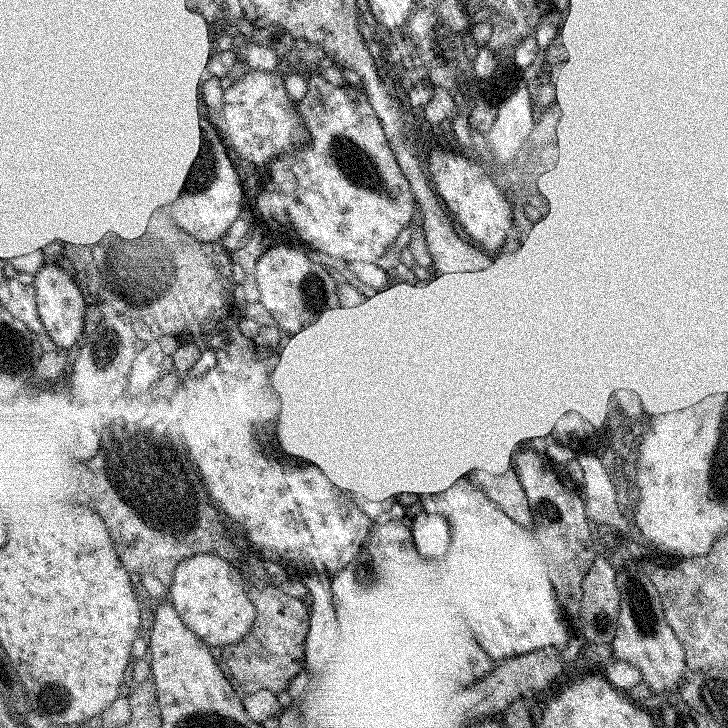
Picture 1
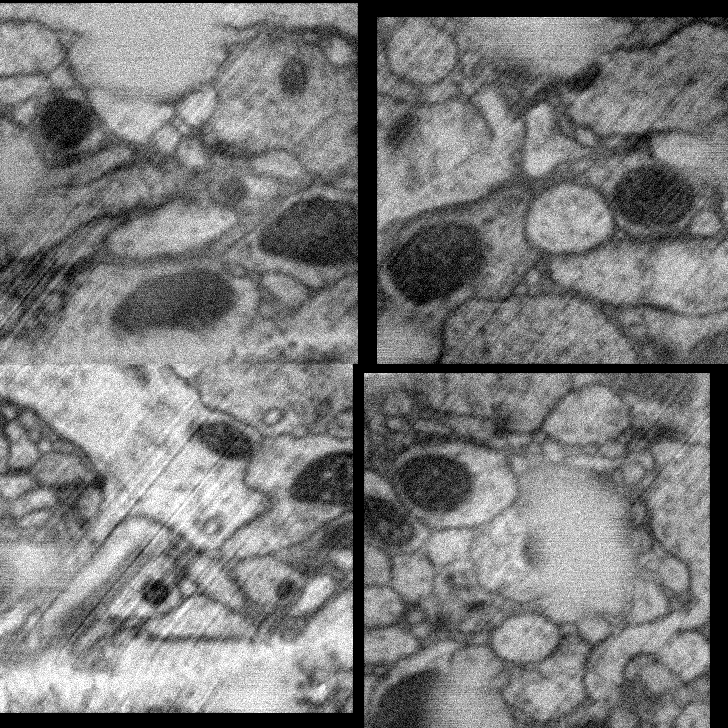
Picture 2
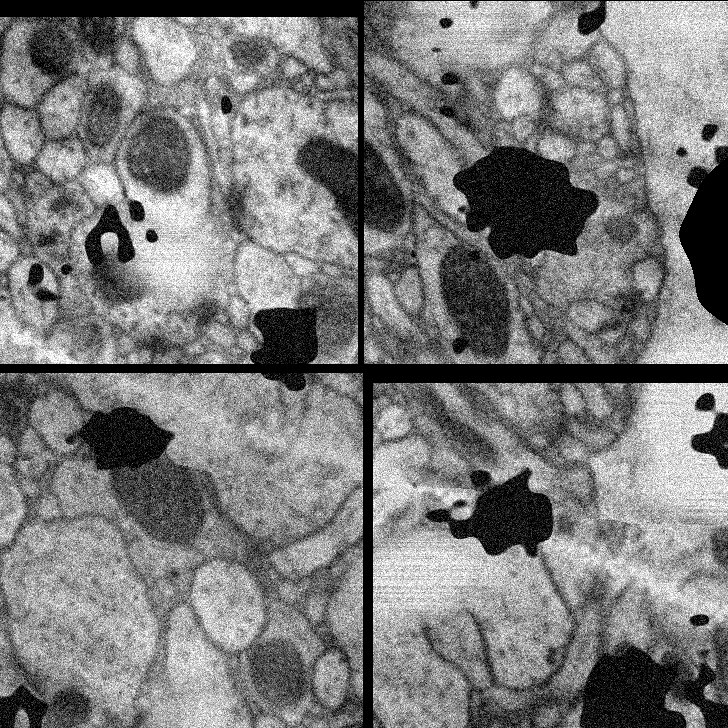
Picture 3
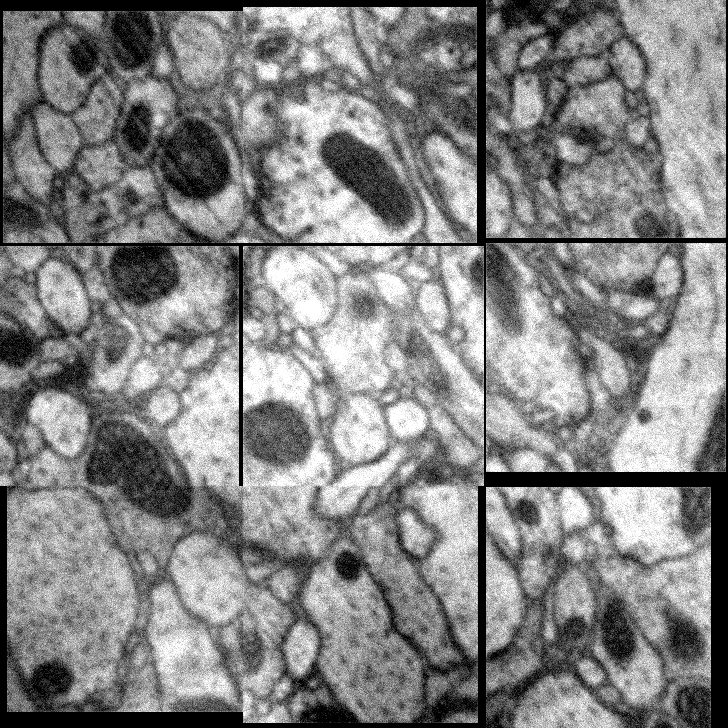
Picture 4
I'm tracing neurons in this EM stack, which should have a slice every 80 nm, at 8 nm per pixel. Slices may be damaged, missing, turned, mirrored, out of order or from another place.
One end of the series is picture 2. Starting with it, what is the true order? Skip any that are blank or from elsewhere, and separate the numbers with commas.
2, 3, 4, 1

